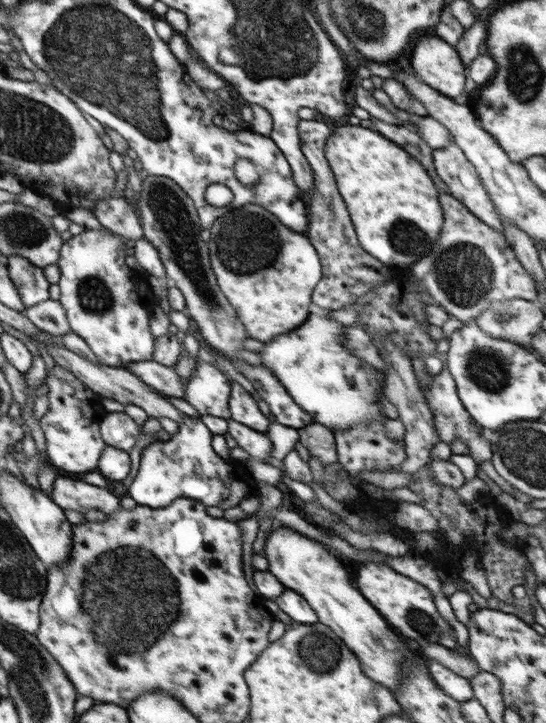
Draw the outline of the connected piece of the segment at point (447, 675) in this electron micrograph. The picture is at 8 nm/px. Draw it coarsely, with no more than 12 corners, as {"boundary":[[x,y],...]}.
{"boundary":[[427,660],[430,677],[460,702],[474,698],[469,680],[435,660]]}

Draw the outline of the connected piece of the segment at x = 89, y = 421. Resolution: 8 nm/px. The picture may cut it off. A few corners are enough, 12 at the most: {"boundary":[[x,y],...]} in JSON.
{"boundary":[[59,364],[39,421],[48,463],[94,471],[104,397]]}

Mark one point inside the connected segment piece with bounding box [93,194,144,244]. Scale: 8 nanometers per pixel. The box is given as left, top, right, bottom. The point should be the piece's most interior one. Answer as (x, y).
(116, 214)

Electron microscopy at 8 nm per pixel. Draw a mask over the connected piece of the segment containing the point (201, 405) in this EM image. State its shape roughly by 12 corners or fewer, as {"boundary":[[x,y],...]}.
{"boundary":[[197,359],[184,400],[229,420],[230,379]]}

